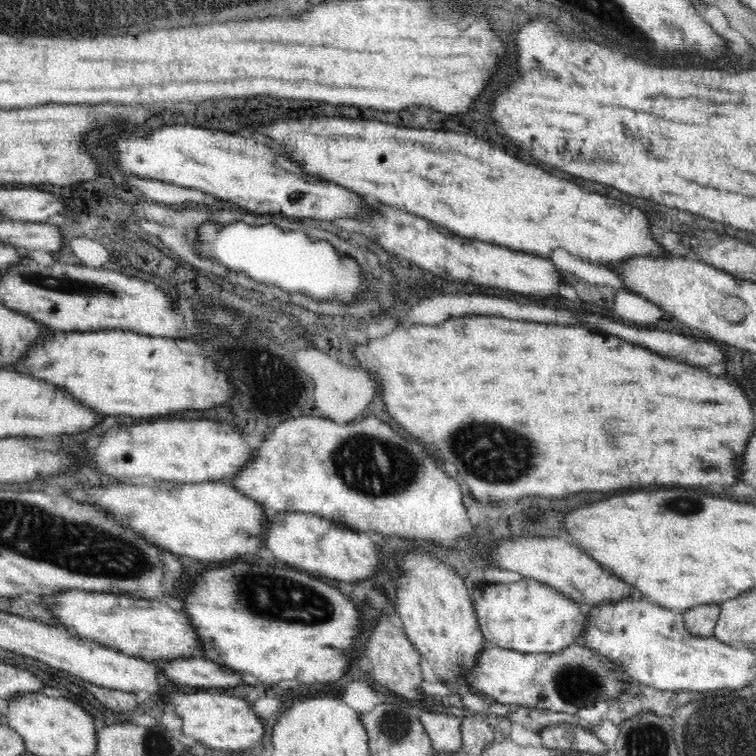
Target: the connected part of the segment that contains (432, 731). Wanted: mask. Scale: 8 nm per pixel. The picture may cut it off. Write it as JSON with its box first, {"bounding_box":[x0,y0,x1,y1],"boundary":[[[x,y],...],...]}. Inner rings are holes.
{"bounding_box":[419,710,461,752],"boundary":[[[419,710],[420,721],[432,741],[434,752],[461,751],[461,719],[452,714]]]}

